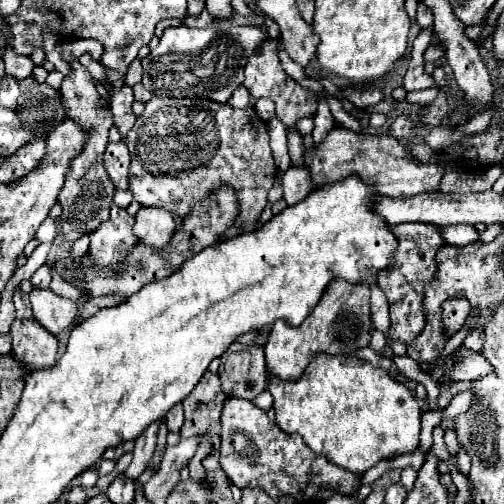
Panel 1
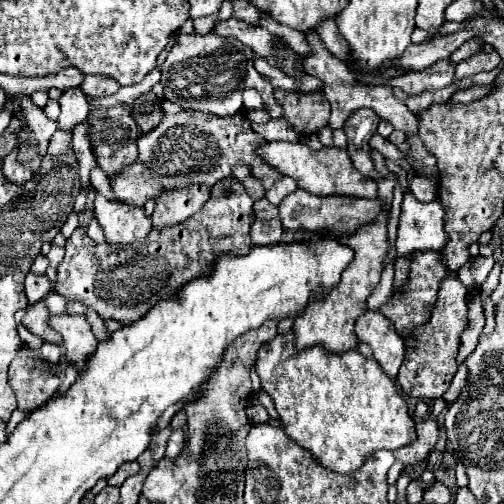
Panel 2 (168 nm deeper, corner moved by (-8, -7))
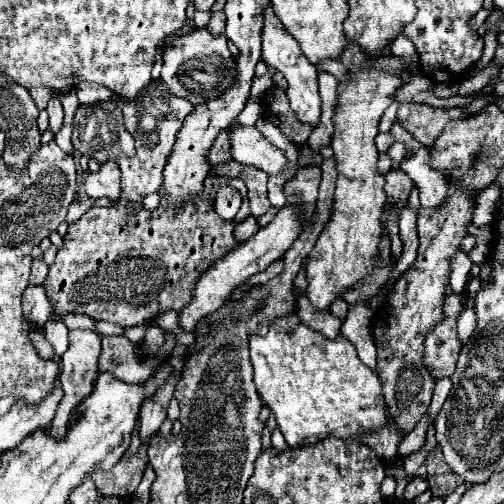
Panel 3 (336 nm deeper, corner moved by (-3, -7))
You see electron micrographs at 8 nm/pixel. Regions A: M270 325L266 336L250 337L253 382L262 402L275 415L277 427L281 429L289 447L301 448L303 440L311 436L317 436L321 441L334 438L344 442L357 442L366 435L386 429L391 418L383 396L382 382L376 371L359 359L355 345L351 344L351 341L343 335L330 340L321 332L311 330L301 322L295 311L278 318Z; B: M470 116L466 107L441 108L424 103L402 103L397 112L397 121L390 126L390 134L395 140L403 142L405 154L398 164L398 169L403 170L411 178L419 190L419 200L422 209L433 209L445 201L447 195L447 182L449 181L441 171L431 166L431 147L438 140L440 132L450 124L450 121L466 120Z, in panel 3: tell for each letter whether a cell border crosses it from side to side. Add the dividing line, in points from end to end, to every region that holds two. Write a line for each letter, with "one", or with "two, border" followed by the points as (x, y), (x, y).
A: one
B: two, border (397, 121), (413, 136), (430, 147)

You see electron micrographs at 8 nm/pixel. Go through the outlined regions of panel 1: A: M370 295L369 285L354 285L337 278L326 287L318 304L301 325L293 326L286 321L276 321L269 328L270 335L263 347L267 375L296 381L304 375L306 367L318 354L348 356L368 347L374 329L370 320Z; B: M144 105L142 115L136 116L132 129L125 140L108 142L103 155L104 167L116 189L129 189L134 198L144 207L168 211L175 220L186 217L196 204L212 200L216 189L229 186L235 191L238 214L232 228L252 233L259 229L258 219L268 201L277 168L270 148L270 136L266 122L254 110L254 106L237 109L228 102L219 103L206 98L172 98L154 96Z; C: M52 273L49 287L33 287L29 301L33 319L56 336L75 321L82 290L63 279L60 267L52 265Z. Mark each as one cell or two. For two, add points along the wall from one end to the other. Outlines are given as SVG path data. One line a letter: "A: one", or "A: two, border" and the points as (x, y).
A: one
B: two, border (125, 140), (130, 158), (128, 168), (129, 188)
C: two, border (49, 285), (54, 291), (73, 300), (77, 304)

